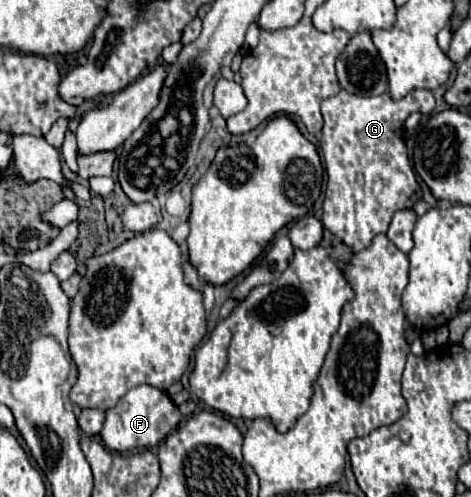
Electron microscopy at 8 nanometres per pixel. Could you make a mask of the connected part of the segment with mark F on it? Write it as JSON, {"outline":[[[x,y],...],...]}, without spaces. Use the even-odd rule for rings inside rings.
{"outline":[[[137,386],[131,388],[115,408],[107,410],[105,424],[101,430],[101,438],[107,448],[115,452],[127,452],[133,448],[153,448],[157,446],[169,432],[177,428],[181,420],[181,412],[171,402],[171,398],[153,386]]]}

